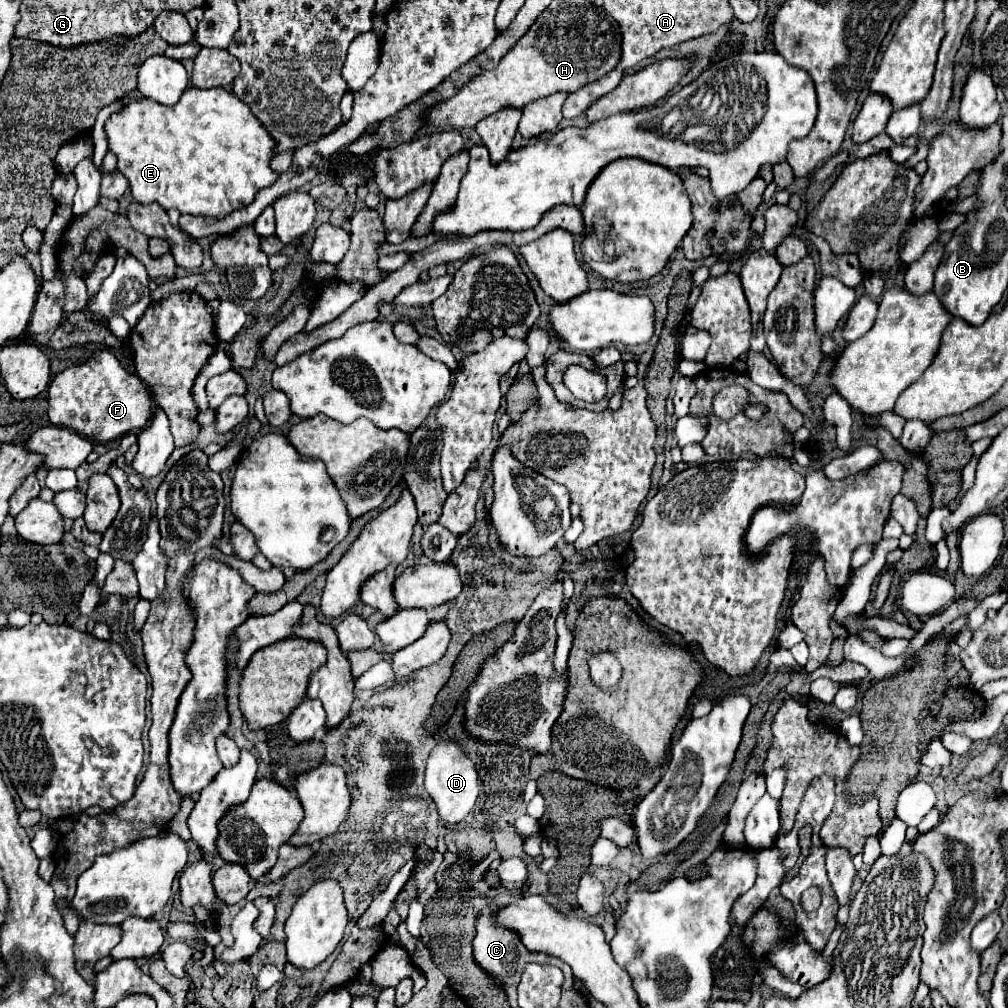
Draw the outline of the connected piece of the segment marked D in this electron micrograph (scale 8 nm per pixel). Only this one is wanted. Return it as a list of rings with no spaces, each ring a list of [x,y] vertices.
[[[439,741],[439,745],[431,751],[427,761],[425,789],[437,805],[439,819],[447,827],[457,825],[467,817],[467,813],[471,811],[479,795],[479,775],[477,775],[475,763],[463,753],[461,745],[457,745],[455,741]]]

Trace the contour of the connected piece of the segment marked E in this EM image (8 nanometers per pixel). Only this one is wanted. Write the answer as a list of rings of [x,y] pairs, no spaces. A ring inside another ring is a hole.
[[[189,87],[173,107],[163,107],[151,99],[131,101],[121,113],[109,117],[105,131],[109,137],[109,151],[117,155],[119,169],[129,179],[133,199],[143,205],[159,203],[163,209],[223,219],[251,205],[257,191],[273,185],[279,177],[279,173],[271,169],[275,141],[269,131],[243,101],[221,87],[209,91]]]

